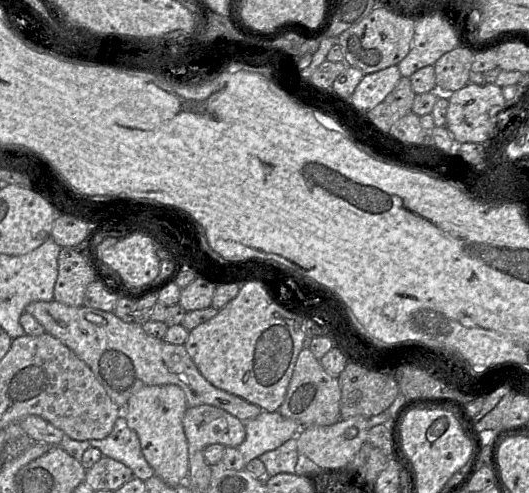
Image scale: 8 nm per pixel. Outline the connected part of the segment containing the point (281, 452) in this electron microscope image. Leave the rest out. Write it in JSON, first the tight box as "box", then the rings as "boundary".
{"box":[258,437,309,477],"boundary":[[[292,437],[275,450],[268,451],[258,457],[264,464],[267,477],[279,473],[303,474],[303,463],[309,461],[297,452],[296,437]]]}

